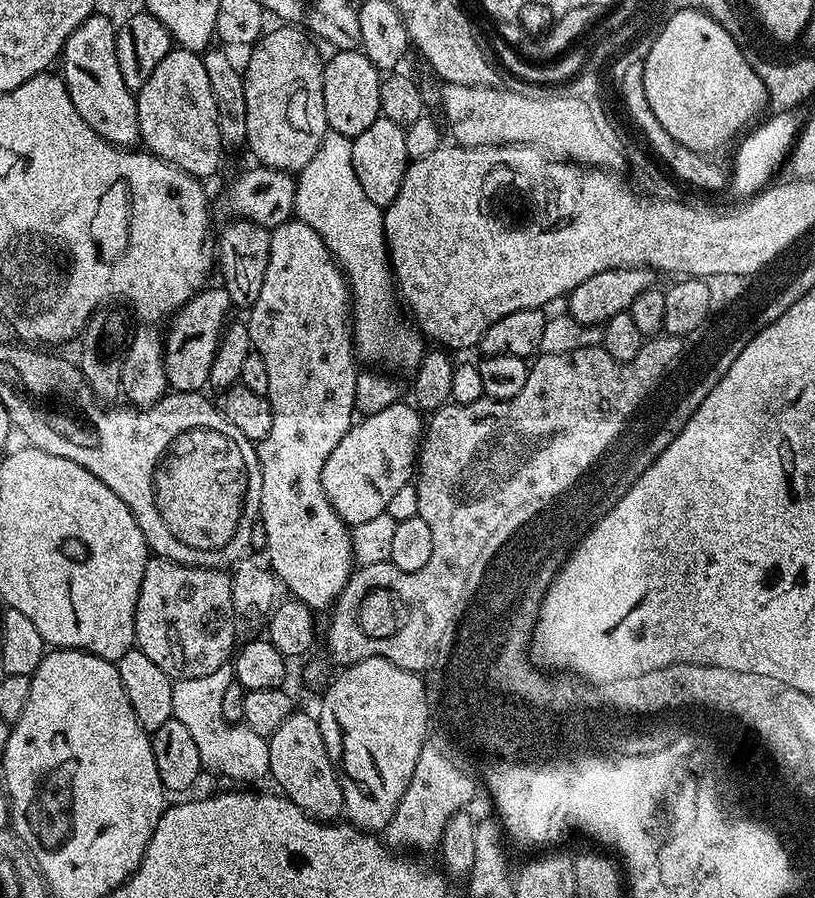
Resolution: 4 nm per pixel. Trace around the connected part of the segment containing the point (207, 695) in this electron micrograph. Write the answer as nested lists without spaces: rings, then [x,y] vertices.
[[[231,663],[223,664],[211,674],[182,679],[173,683],[173,719],[186,726],[197,743],[201,765],[238,782],[256,782],[270,774],[269,744],[265,737],[250,730],[243,722],[230,724],[222,715],[223,691],[234,682]]]

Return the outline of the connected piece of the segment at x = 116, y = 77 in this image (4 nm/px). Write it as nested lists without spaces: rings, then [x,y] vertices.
[[[77,30],[66,38],[62,53],[62,79],[74,102],[74,110],[82,114],[82,122],[104,140],[111,140],[118,148],[131,149],[141,143],[138,126],[138,106],[133,89],[122,82],[122,70],[118,66],[115,31],[88,32]]]

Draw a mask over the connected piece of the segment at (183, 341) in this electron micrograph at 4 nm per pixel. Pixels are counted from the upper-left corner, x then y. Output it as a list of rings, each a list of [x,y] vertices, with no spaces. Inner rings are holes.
[[[205,287],[187,300],[180,311],[171,317],[172,329],[166,332],[164,341],[164,373],[173,392],[200,392],[209,383],[211,364],[220,345],[221,335],[229,323],[228,311],[234,305],[230,294],[222,287]]]

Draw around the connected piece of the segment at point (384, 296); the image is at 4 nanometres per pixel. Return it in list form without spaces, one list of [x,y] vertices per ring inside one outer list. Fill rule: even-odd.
[[[329,131],[324,135],[322,146],[318,146],[318,154],[314,154],[314,158],[310,158],[310,162],[306,162],[306,166],[296,176],[296,210],[295,219],[306,222],[306,226],[310,226],[310,230],[318,230],[318,234],[322,238],[322,242],[326,242],[326,246],[336,258],[336,263],[340,266],[340,271],[348,277],[348,286],[350,289],[350,323],[352,326],[352,338],[354,347],[361,357],[364,356],[384,356],[387,352],[396,352],[396,356],[400,359],[400,364],[407,370],[415,369],[420,359],[424,357],[426,351],[425,341],[422,339],[421,333],[415,327],[400,328],[395,332],[396,328],[396,304],[398,305],[398,289],[395,279],[392,275],[392,266],[388,258],[388,239],[384,233],[384,213],[378,207],[374,206],[374,202],[370,202],[370,198],[366,198],[366,193],[362,190],[362,186],[358,183],[358,174],[354,174],[354,158],[352,157],[352,137],[343,136],[337,132]]]

